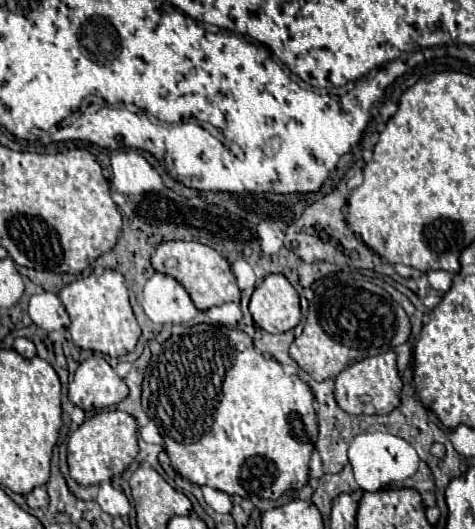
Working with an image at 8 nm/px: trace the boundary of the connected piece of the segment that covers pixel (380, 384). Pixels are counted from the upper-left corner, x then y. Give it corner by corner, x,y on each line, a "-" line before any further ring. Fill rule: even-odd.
385,351
375,357
361,359
343,369
335,379
335,399
349,415
389,415
399,407
401,379
395,367
395,351

